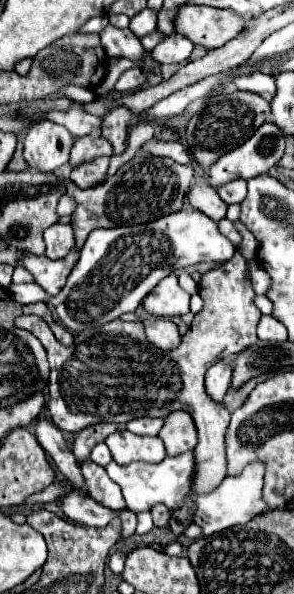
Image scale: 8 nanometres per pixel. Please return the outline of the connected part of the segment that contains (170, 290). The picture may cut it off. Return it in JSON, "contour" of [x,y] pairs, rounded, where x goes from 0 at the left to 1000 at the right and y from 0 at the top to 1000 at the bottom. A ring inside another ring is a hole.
{"contour":[[[599,463],[558,466],[483,507],[490,524],[524,534],[599,534],[646,524],[646,497],[605,480]]]}

